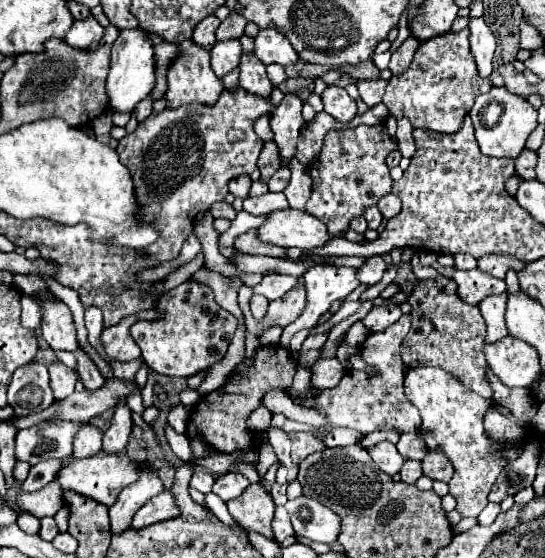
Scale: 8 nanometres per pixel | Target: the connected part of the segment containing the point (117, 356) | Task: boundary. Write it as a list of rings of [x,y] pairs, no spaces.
[[[141,310],[141,312],[135,312],[131,316],[125,316],[115,326],[103,328],[103,332],[101,332],[101,344],[103,344],[105,354],[111,360],[117,360],[117,362],[137,360],[139,358],[139,346],[129,336],[129,326],[133,322],[137,322],[137,320],[151,320],[151,318],[157,318],[157,316],[159,314],[153,312],[153,310]]]

